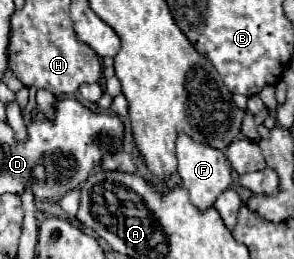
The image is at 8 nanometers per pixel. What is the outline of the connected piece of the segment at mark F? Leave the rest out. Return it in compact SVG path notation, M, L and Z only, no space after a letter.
M179 134L177 138L177 160L179 160L179 176L181 176L181 184L183 188L189 192L191 202L203 212L207 208L213 208L217 196L225 190L231 188L233 178L231 178L231 164L225 158L225 154L221 150L215 150L207 144L199 144L193 142L189 136Z

